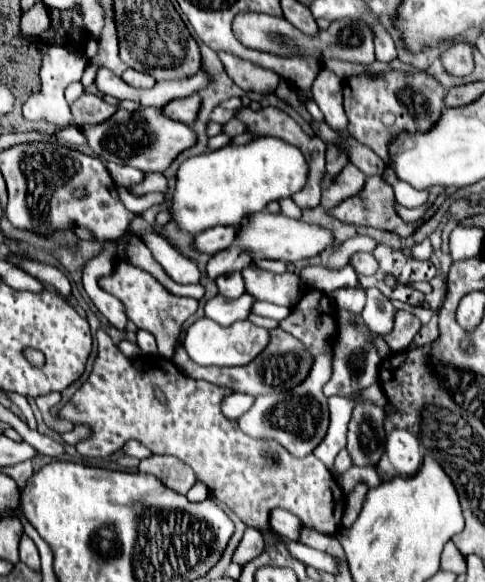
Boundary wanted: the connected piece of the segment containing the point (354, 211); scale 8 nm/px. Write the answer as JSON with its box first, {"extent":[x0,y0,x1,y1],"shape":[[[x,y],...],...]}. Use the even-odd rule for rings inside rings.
{"extent":[329,175,421,237],"shape":[[[379,175],[369,177],[363,191],[365,191],[365,203],[361,203],[361,199],[357,197],[349,197],[341,201],[333,211],[329,211],[329,215],[343,223],[385,229],[401,237],[409,237],[421,225],[421,221],[405,223],[399,217],[399,213],[395,211],[393,189]]]}

